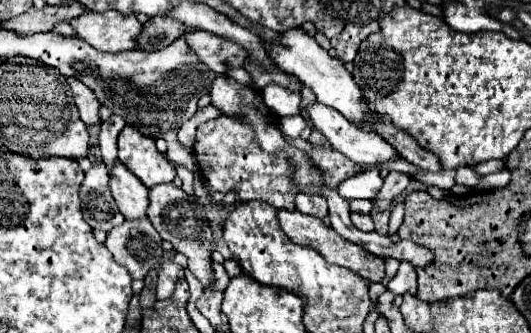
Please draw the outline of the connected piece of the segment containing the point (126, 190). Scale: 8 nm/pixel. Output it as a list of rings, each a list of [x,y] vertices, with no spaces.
[[[118,163],[110,175],[110,189],[124,219],[146,219],[148,189],[122,163]]]

